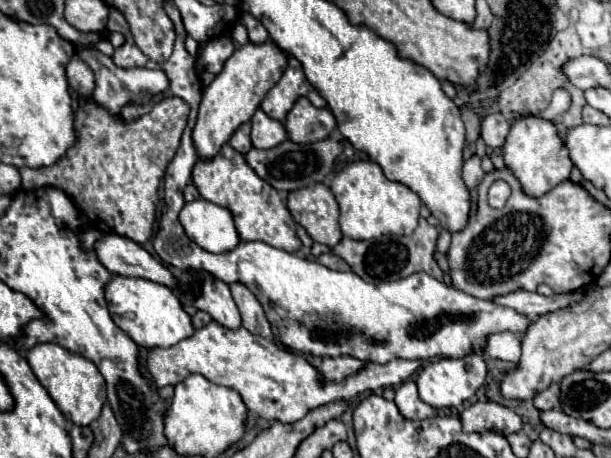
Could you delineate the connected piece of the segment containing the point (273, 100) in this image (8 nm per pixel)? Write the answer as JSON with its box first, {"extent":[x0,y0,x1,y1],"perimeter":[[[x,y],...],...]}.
{"extent":[260,55,326,121],"perimeter":[[[290,55],[286,71],[282,73],[280,81],[266,93],[260,109],[264,109],[264,113],[268,113],[268,117],[284,121],[286,113],[292,109],[292,105],[298,97],[308,97],[312,101],[312,105],[326,107],[326,101],[320,97],[320,93],[308,83],[300,61]]]}

